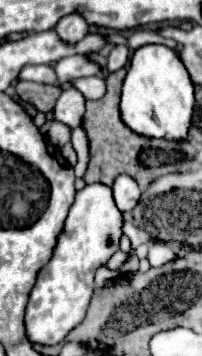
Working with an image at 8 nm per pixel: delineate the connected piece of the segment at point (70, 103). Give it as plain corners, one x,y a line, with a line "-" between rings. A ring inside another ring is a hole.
70,87
70,89
62,91
62,95
58,97
58,101
54,105
54,117
74,129
74,127
82,125
84,103
86,103
84,95
78,89

